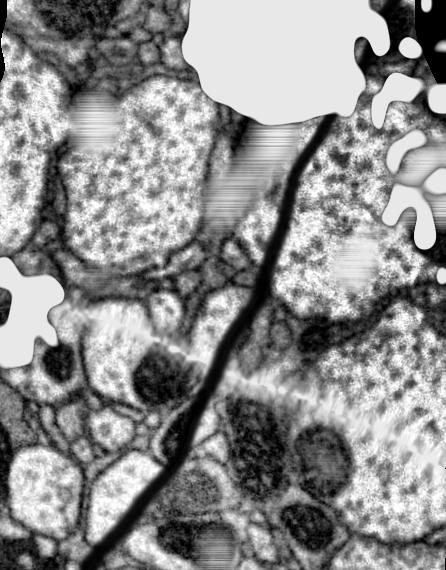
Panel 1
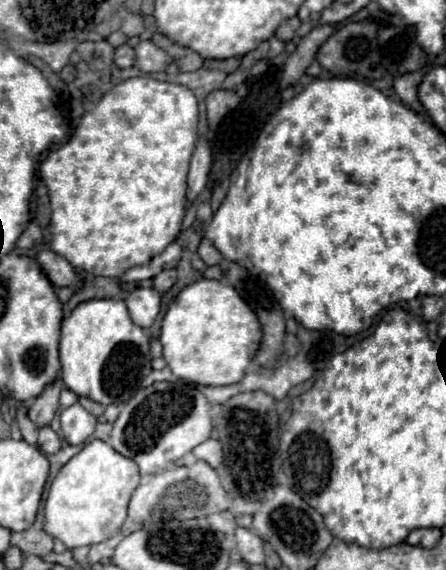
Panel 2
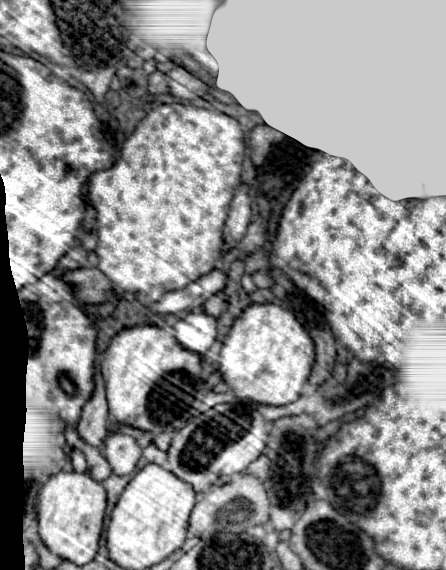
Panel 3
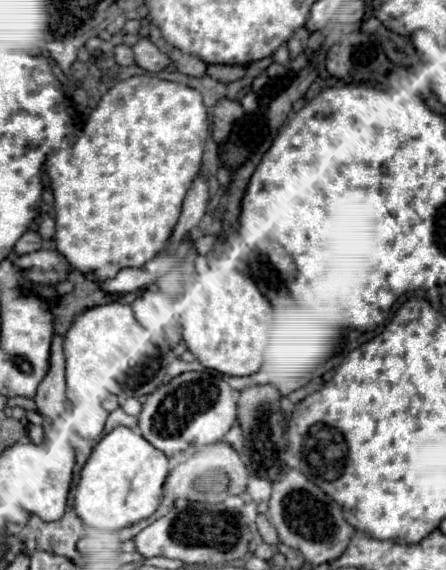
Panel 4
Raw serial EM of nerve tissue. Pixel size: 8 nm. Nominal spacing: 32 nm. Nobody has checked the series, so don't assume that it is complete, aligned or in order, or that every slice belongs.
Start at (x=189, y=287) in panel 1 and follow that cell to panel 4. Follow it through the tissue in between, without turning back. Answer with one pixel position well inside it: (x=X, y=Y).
(x=169, y=285)

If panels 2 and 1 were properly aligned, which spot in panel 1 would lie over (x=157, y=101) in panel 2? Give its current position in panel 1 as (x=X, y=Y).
(x=177, y=99)

